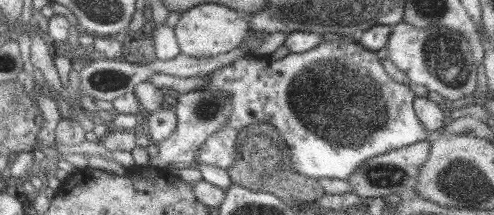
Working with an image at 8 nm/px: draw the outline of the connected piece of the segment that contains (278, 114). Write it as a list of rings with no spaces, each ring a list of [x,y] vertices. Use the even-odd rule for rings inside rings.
[[[341,36],[331,41],[323,40],[307,51],[288,53],[281,59],[268,59],[267,56],[259,56],[259,58],[255,60],[247,60],[247,55],[240,57],[237,61],[213,71],[211,78],[207,80],[206,84],[201,88],[207,88],[219,96],[230,96],[230,100],[232,101],[232,113],[229,114],[227,123],[225,123],[223,128],[219,128],[217,134],[209,136],[209,139],[199,148],[199,154],[196,156],[195,164],[213,165],[221,170],[227,170],[227,167],[231,167],[235,161],[238,159],[241,160],[241,155],[237,149],[236,143],[237,133],[239,133],[243,127],[247,127],[247,125],[251,125],[251,123],[263,123],[263,120],[265,120],[265,123],[271,123],[278,131],[280,137],[285,140],[285,145],[287,145],[287,149],[289,149],[289,162],[292,163],[291,168],[299,173],[299,175],[309,176],[314,179],[327,177],[328,179],[347,180],[347,177],[351,176],[365,160],[433,137],[423,129],[423,125],[419,123],[419,119],[415,116],[414,109],[412,108],[412,101],[415,97],[413,96],[413,92],[404,84],[391,80],[389,75],[383,70],[380,59],[377,58],[375,52],[365,49],[365,47],[359,43],[359,39],[355,40],[350,36]]]

